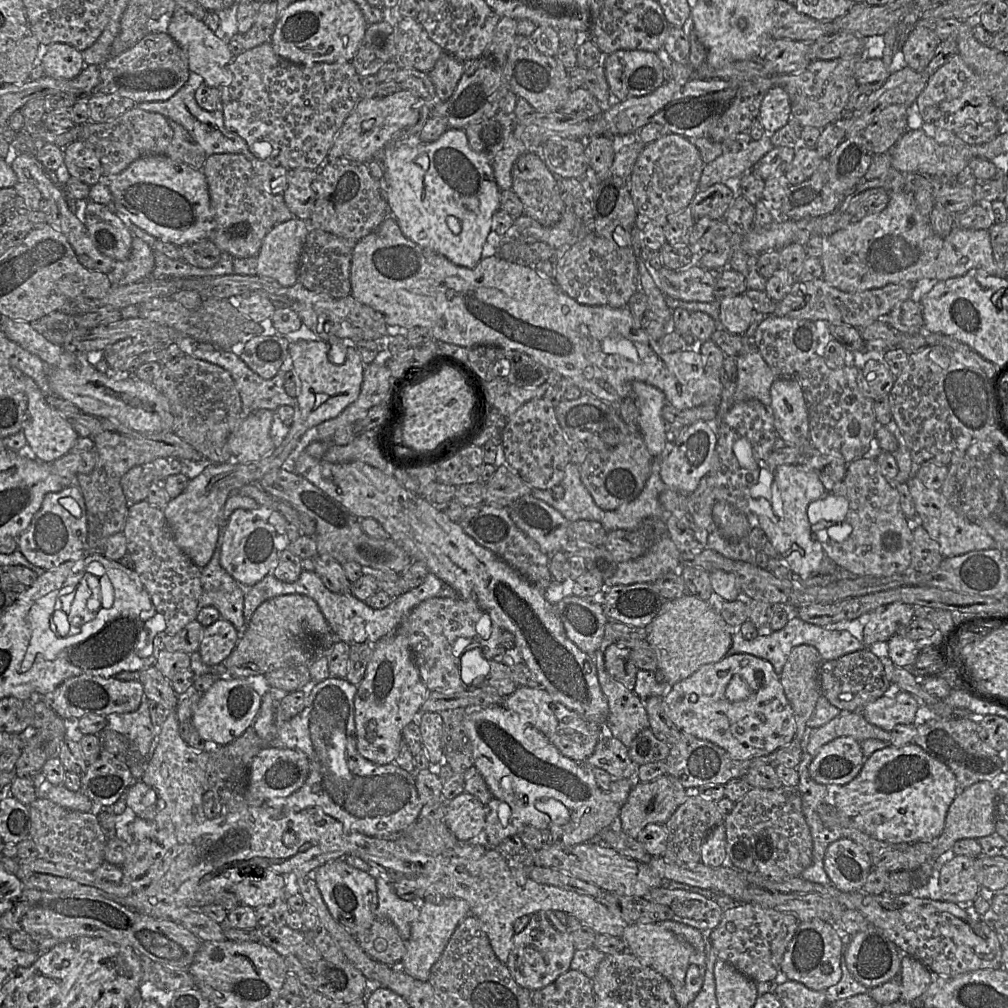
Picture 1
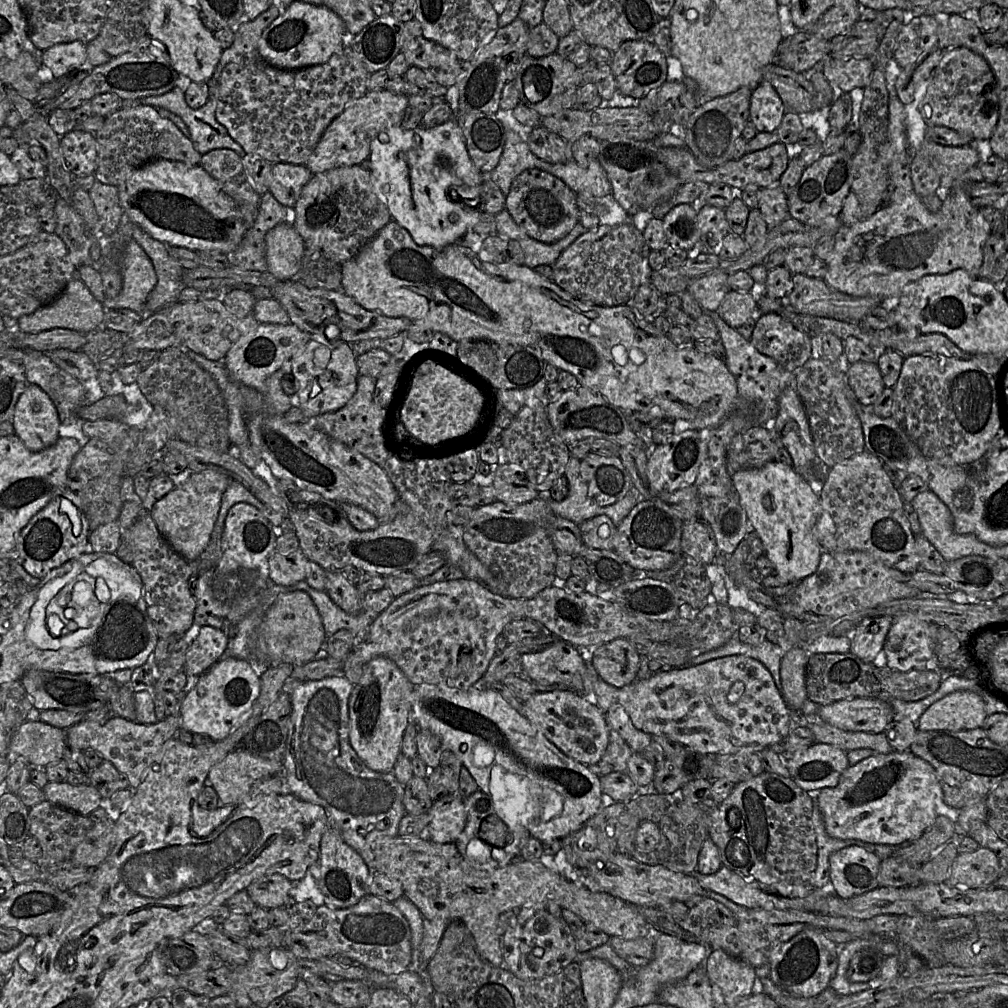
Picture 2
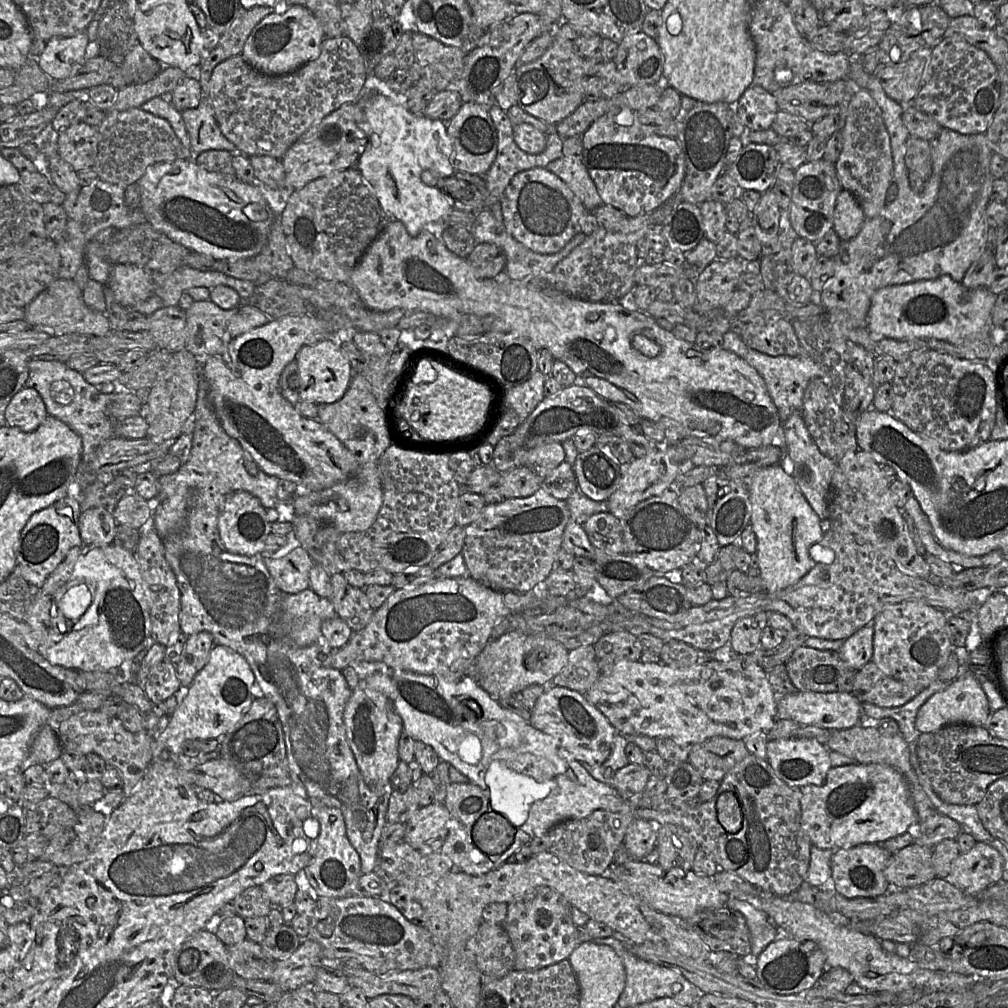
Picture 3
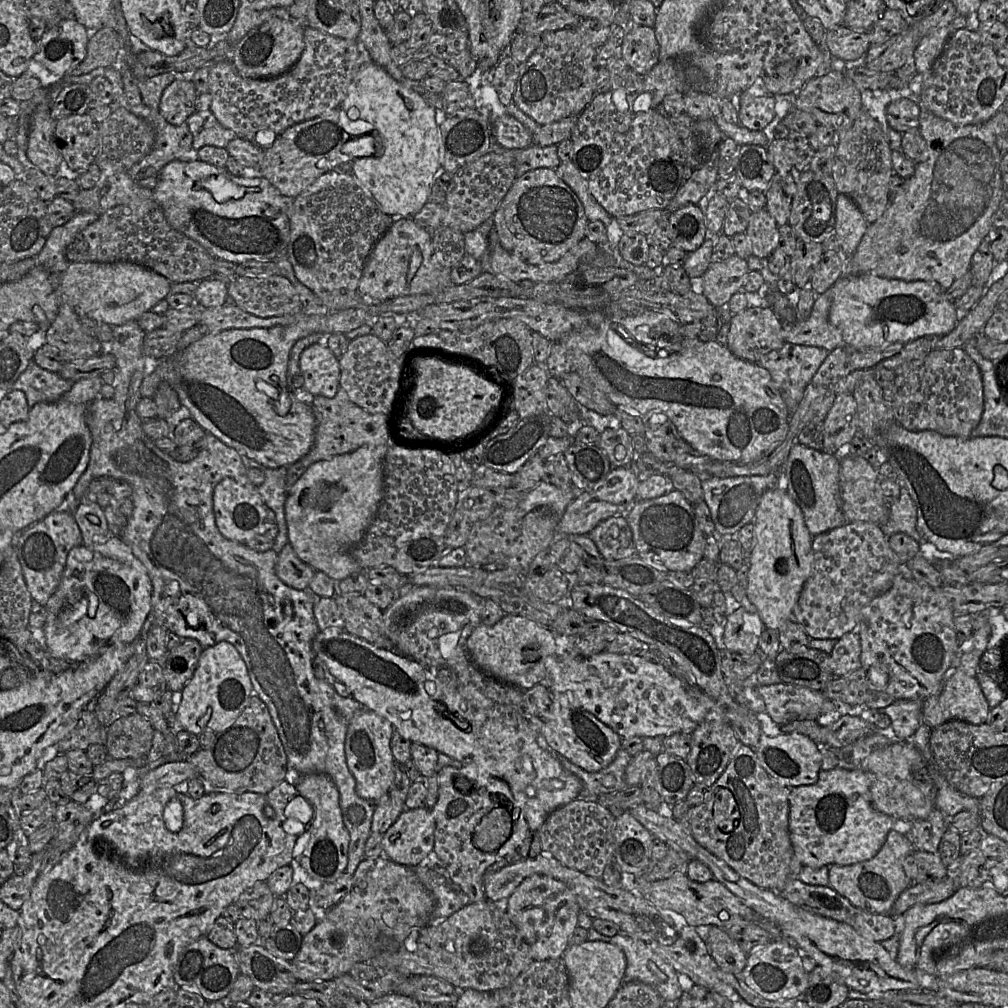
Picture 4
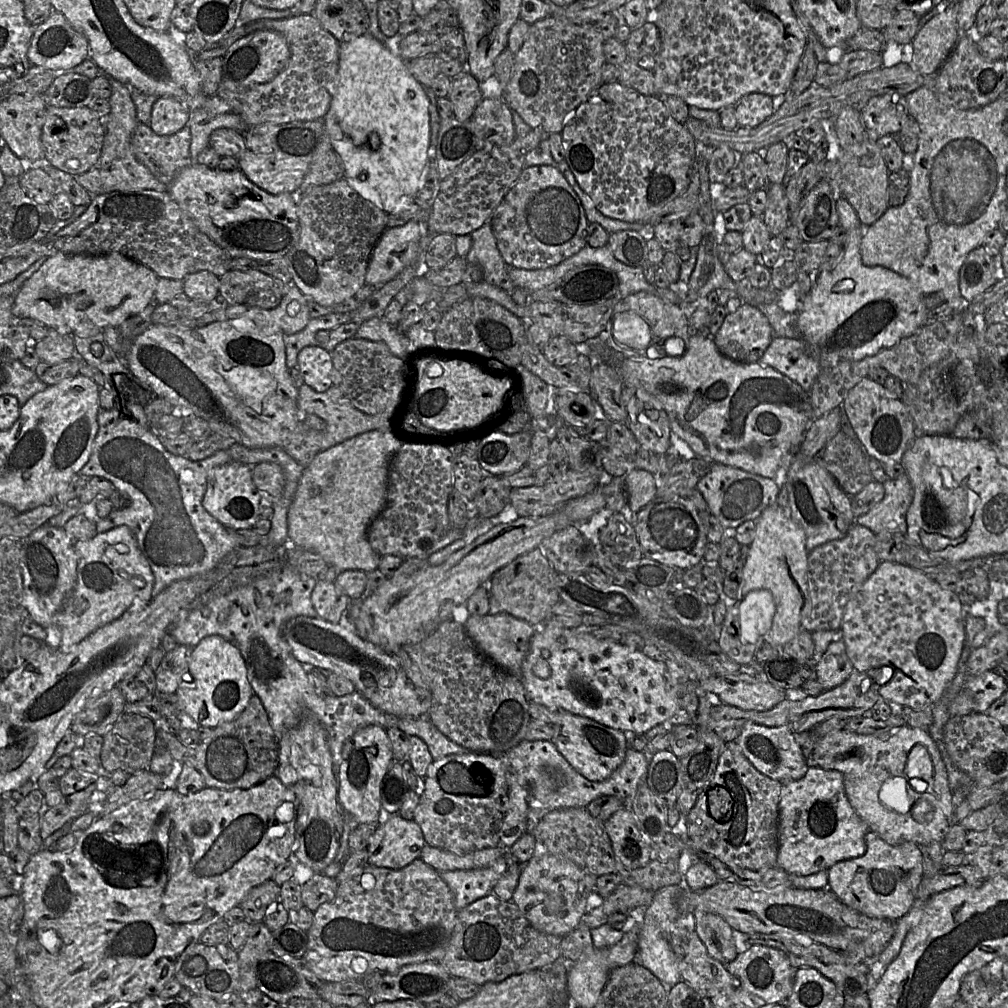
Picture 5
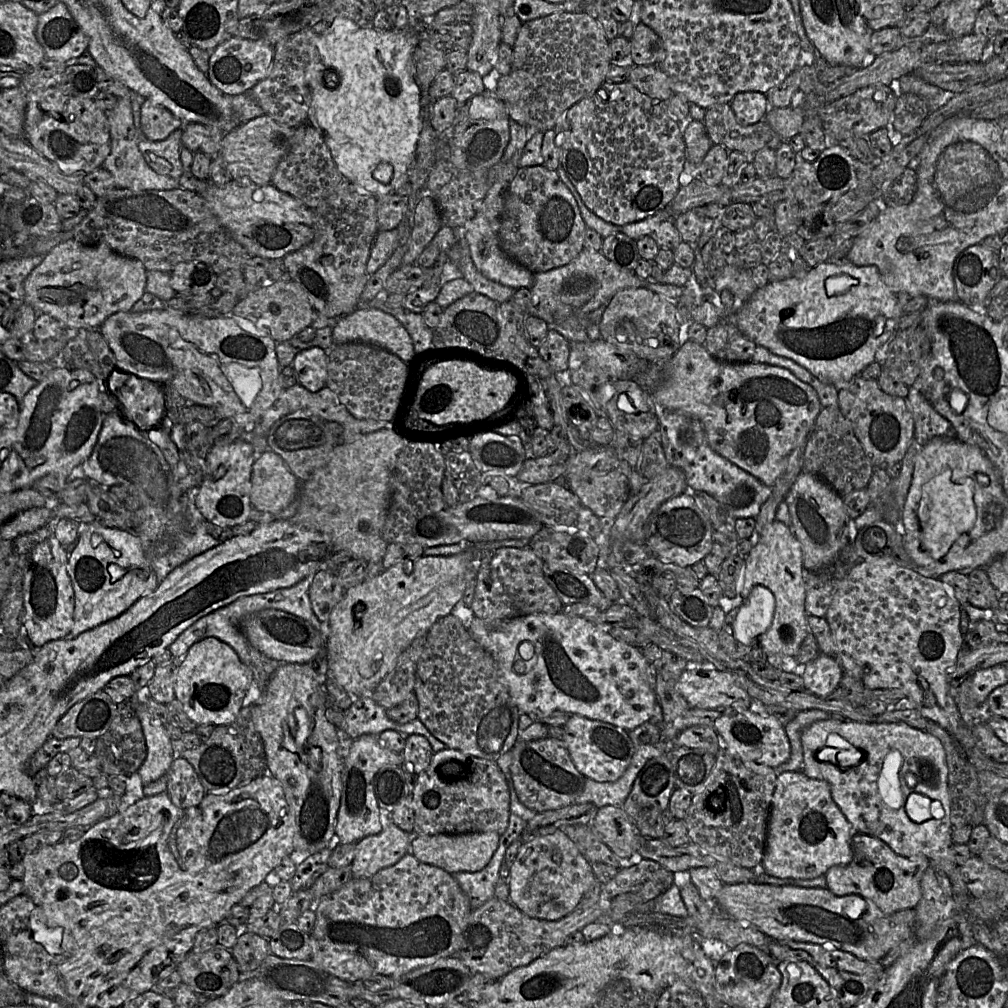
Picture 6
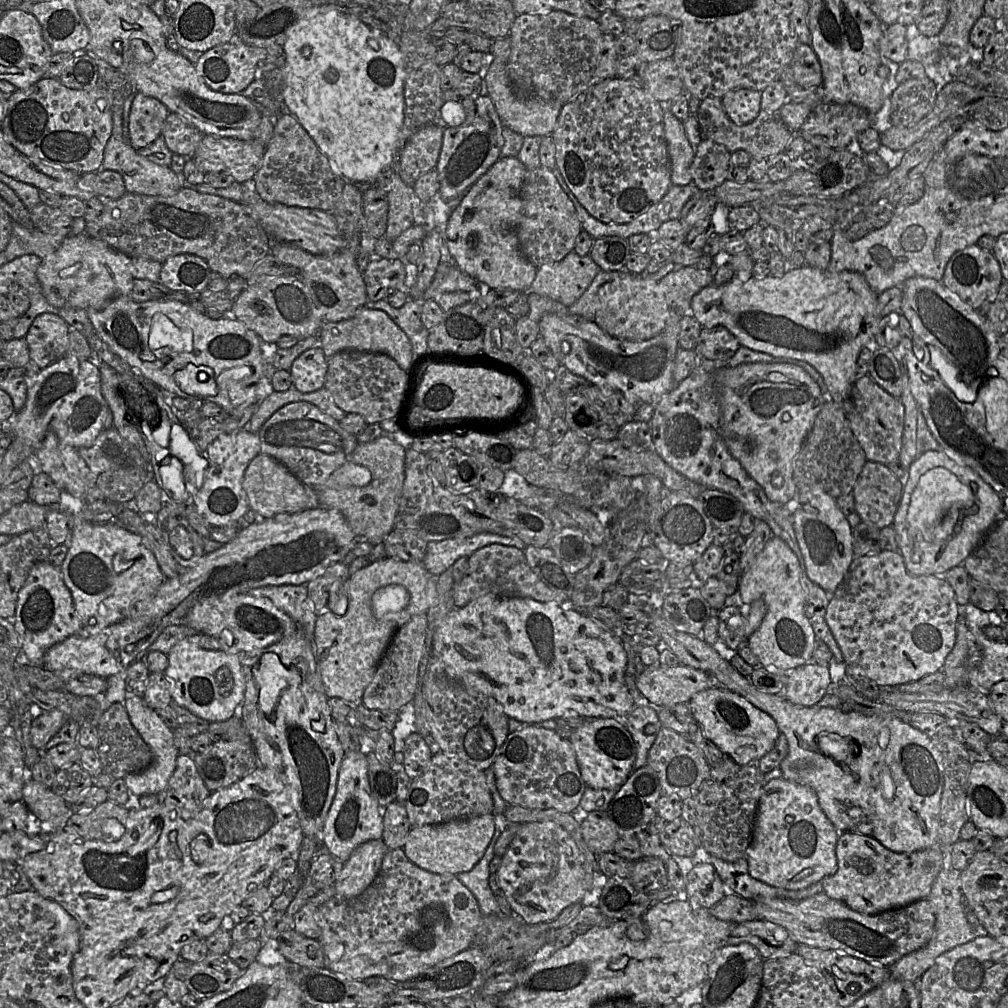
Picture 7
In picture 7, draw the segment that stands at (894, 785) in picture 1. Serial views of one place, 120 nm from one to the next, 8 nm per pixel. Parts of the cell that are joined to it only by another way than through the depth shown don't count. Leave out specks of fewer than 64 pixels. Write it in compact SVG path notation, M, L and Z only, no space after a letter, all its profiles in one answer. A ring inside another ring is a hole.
M782 777L763 787L754 821L752 840L746 851L751 877L769 886L800 890L838 869L836 844L840 832L819 806L812 789Z

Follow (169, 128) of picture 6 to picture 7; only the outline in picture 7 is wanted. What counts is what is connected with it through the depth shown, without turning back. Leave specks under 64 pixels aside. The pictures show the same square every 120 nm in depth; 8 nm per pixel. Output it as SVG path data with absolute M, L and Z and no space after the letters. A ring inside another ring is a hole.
M137 92L130 109L128 139L131 145L140 149L154 142L161 135L169 114L161 101Z

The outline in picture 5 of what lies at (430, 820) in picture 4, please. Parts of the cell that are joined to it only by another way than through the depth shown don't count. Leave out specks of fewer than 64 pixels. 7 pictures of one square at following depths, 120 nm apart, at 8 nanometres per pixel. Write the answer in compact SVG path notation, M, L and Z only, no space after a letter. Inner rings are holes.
M395 814L371 835L367 846L368 863L376 867L401 869L420 858L426 845L418 823Z

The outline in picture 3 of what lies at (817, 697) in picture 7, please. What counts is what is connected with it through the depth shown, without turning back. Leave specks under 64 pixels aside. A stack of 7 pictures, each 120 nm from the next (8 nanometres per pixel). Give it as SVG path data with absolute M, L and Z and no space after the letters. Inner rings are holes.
M872 623L863 626L844 640L838 655L850 668L858 671L872 659L873 636Z

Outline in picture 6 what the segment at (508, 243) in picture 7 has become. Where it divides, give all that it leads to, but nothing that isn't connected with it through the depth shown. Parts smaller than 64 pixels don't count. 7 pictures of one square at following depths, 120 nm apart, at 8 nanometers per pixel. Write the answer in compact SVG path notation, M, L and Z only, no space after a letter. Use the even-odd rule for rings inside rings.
M496 182L489 189L475 216L464 225L465 237L476 268L486 278L515 290L519 288L530 288L533 284L534 273L510 258L502 250L498 238L498 228L503 208L503 193L506 190L506 186L501 184L501 182Z

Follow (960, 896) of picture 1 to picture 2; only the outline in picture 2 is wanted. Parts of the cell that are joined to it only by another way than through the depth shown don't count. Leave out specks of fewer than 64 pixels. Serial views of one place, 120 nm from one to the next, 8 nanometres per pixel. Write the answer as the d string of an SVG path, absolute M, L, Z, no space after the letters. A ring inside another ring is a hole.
M980 846L974 852L959 853L943 883L950 887L981 889L995 882L1002 873L997 855Z

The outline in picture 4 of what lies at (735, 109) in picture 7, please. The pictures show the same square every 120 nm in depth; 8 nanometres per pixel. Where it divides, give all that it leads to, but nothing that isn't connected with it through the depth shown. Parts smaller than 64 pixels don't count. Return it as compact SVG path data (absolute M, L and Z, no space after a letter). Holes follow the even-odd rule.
M756 88L737 95L739 124L752 131L763 131L775 118L775 97Z

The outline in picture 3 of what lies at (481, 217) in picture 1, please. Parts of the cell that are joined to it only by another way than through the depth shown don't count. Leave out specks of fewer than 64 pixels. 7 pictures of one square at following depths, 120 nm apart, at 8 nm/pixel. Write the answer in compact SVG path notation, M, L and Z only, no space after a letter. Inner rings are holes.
M379 92L364 93L364 121L359 122L359 128L365 132L368 143L360 155L356 168L373 190L382 209L394 220L401 221L407 232L415 237L425 228L432 228L441 223L444 215L449 213L451 206L444 193L444 179L456 173L452 163L452 142L447 133L446 123L438 119L430 119L425 115L415 115L403 105L403 100L391 100Z

